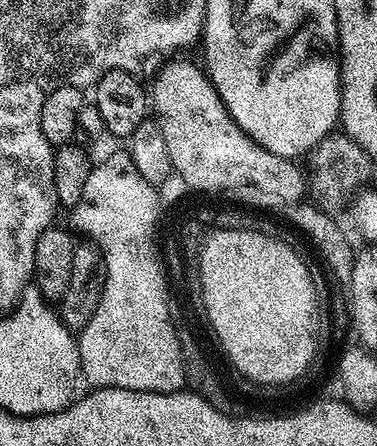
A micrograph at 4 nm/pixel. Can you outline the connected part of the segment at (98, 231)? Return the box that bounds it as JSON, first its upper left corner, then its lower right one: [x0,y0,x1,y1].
[71,149,180,391]

